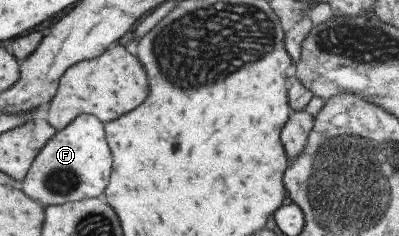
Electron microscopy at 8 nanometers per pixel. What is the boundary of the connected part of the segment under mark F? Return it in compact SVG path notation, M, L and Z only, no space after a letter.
M80 114L43 145L20 181L20 190L45 206L60 205L99 196L107 186L112 160L103 136L102 122L93 115Z

